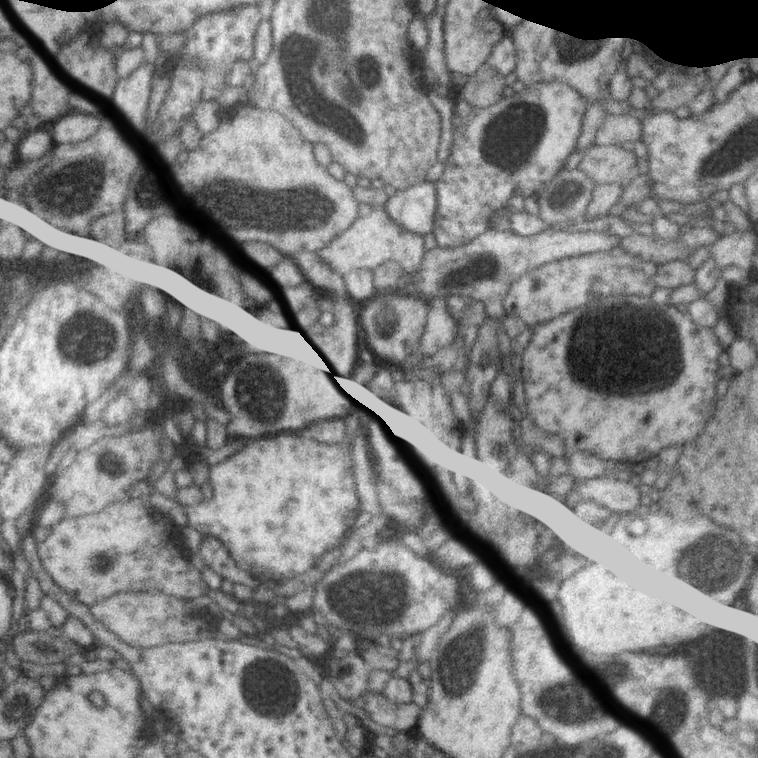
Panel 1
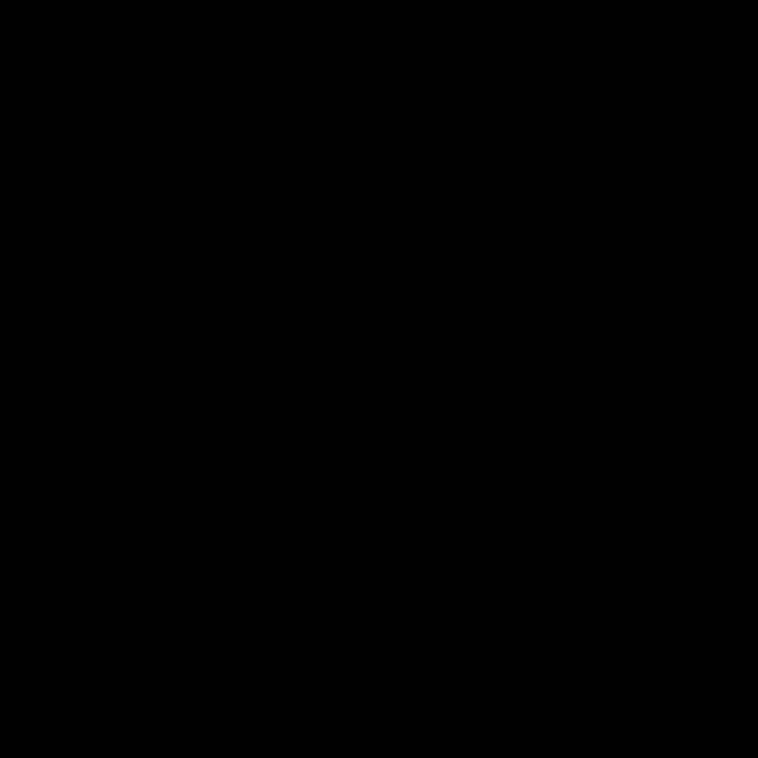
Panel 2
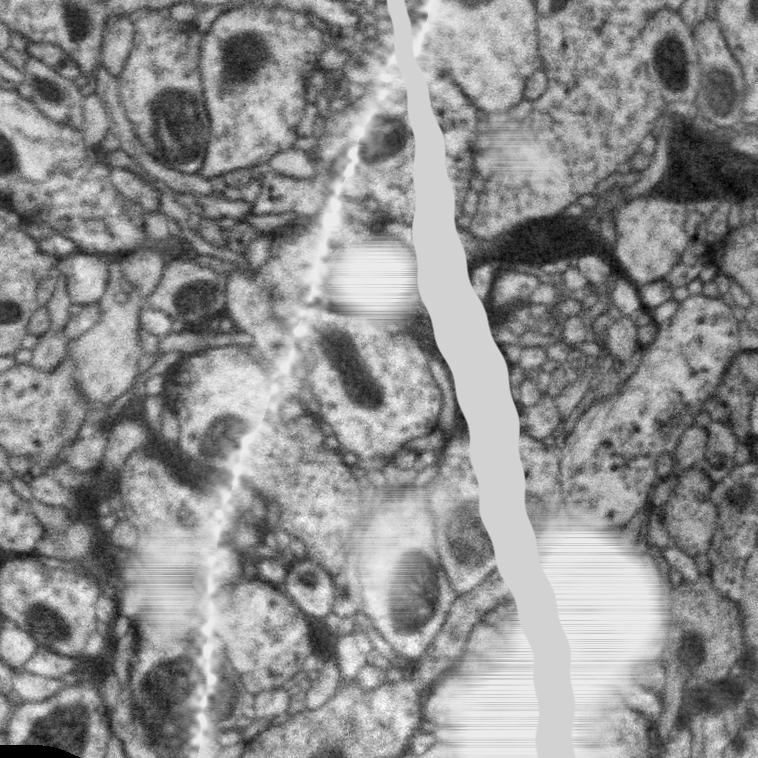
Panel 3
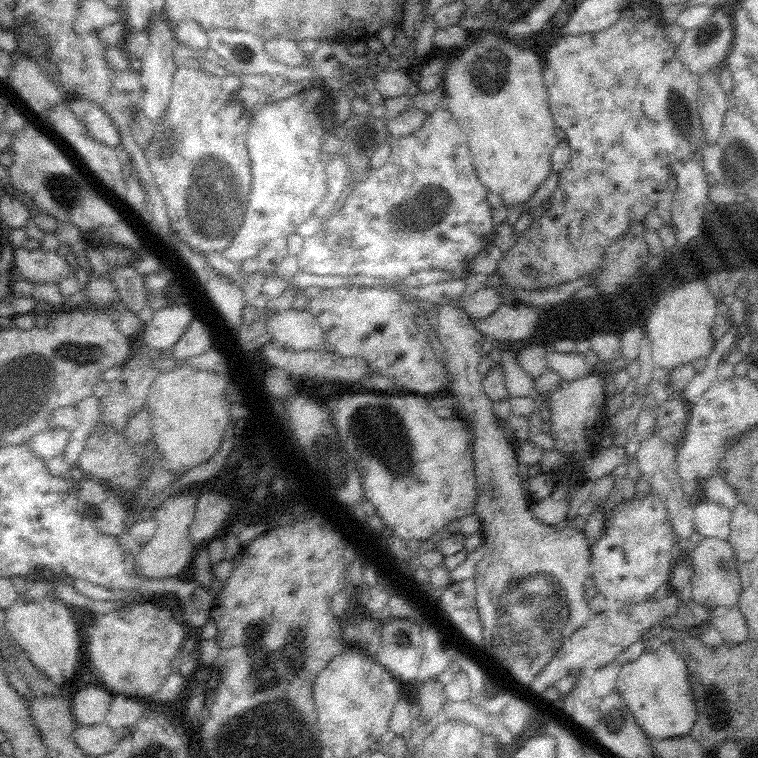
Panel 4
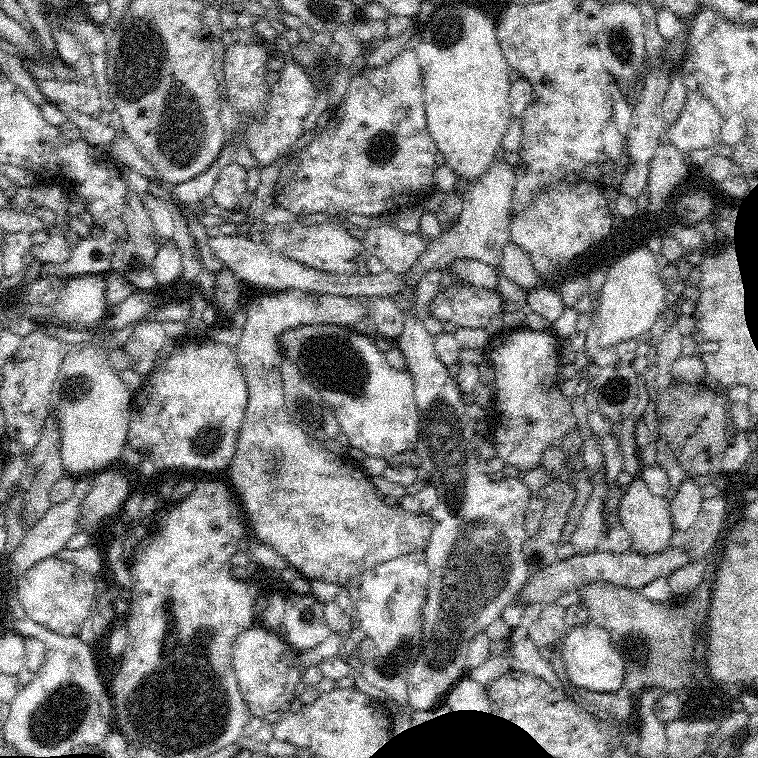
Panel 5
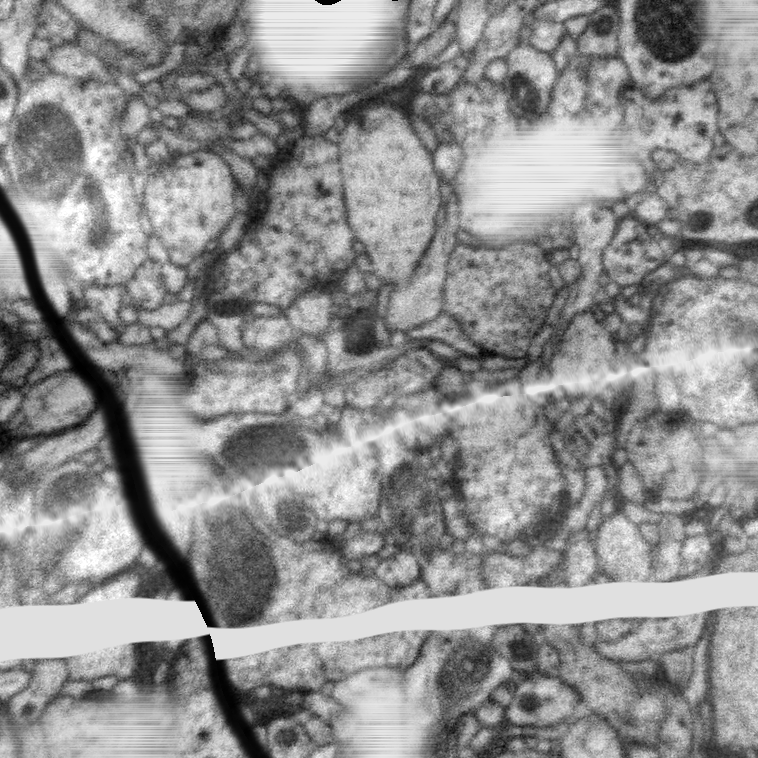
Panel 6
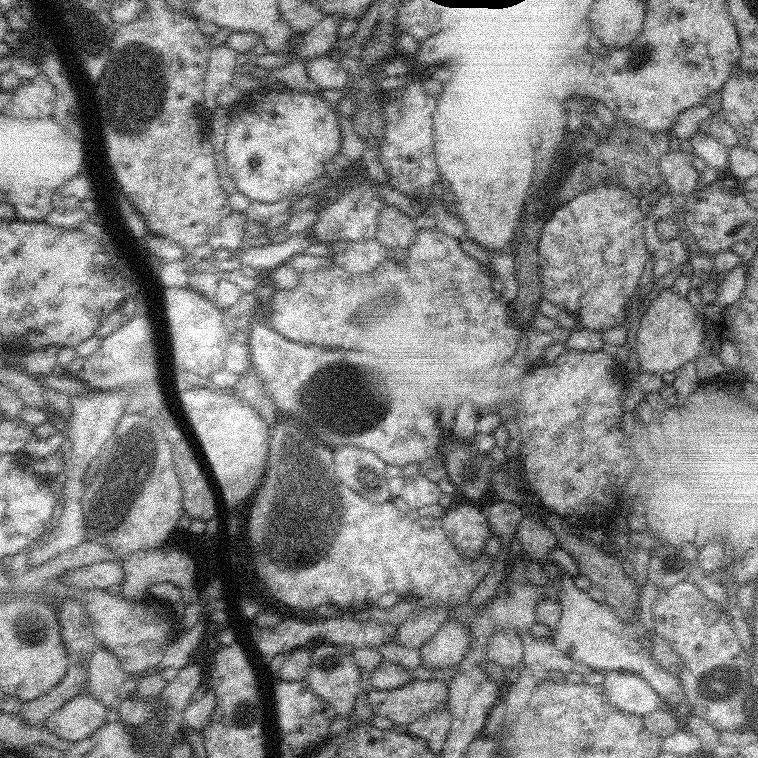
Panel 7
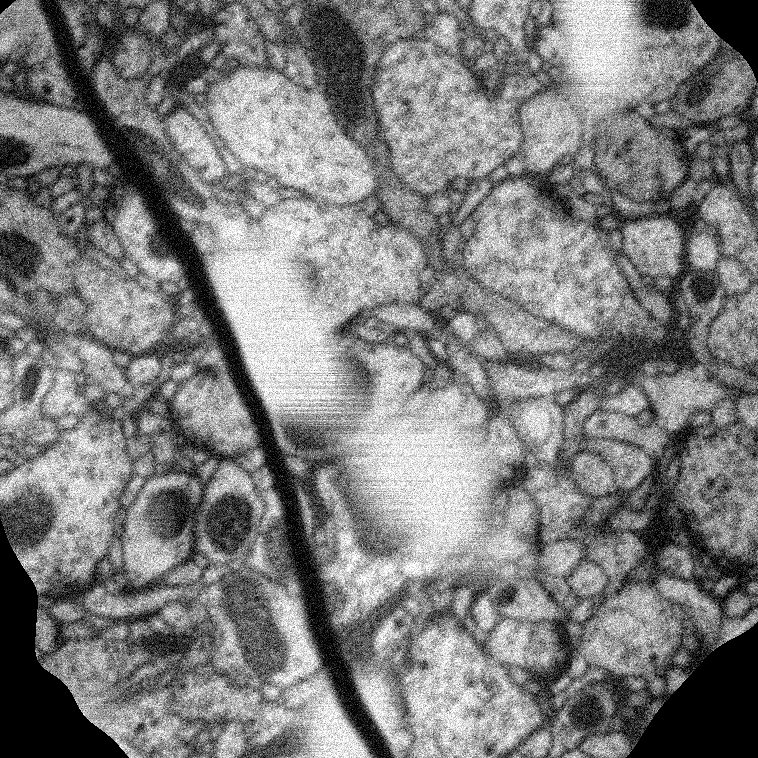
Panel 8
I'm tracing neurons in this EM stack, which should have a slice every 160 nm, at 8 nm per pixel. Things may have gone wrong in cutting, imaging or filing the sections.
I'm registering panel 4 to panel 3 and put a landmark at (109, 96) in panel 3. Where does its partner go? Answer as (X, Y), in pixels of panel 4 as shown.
(156, 174)

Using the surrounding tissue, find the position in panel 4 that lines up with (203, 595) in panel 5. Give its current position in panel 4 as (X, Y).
(287, 631)

